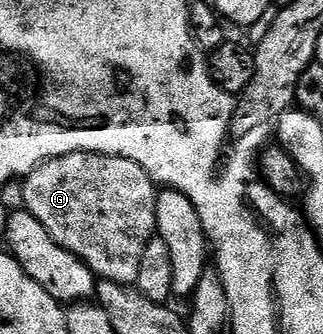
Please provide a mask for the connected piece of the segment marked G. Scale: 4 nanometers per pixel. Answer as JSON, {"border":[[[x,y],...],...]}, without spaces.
{"border":[[[76,151],[63,157],[46,159],[32,173],[24,176],[24,210],[35,216],[38,221],[75,257],[79,257],[91,268],[98,280],[107,279],[126,285],[136,284],[139,277],[139,260],[143,249],[156,236],[157,218],[155,201],[158,184],[135,161],[122,155],[104,155],[98,151]]]}

